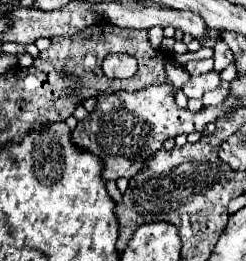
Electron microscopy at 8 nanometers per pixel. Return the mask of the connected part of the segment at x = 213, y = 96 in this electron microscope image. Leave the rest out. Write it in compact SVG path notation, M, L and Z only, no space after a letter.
M221 81L221 85L217 89L213 89L213 91L209 91L209 93L203 95L203 101L223 101L227 97L228 87L229 83Z

